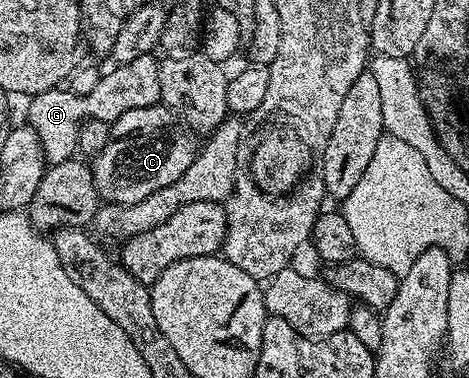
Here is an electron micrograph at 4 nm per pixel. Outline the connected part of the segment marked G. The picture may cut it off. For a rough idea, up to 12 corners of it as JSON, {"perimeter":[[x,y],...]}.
{"perimeter":[[153,54],[119,63],[87,95],[33,96],[47,164],[75,158],[85,119],[109,125],[160,103]]}

